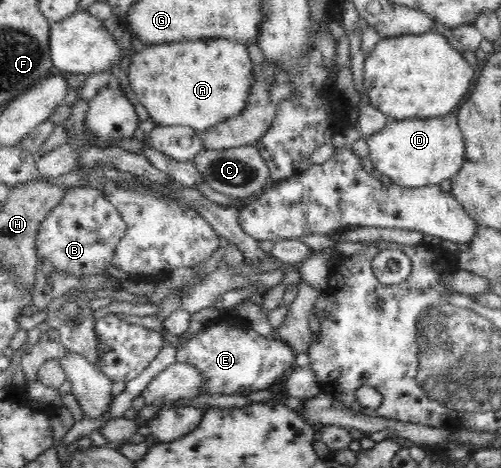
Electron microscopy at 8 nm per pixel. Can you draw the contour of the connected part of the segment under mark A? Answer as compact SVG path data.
M213 37L144 46L131 54L127 78L138 101L147 108L156 126L186 126L204 133L217 123L239 116L249 100L254 69L248 47L231 39Z

